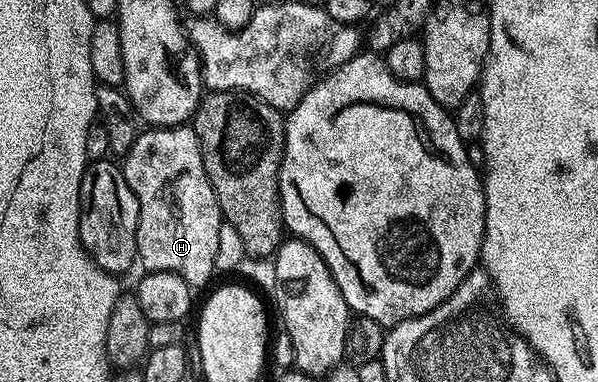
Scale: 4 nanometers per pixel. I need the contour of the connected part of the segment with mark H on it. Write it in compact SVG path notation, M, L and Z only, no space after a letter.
M153 126L145 131L142 131L138 135L137 140L131 146L131 150L123 157L123 171L127 178L127 186L131 186L135 198L139 202L139 226L137 227L137 254L139 264L142 264L142 269L145 272L174 272L175 274L179 274L188 282L190 288L200 290L212 276L215 276L215 253L219 250L219 226L223 223L223 217L221 207L217 201L217 194L212 188L207 172L204 170L203 154L201 152L199 138L191 126L174 126L171 128Z

